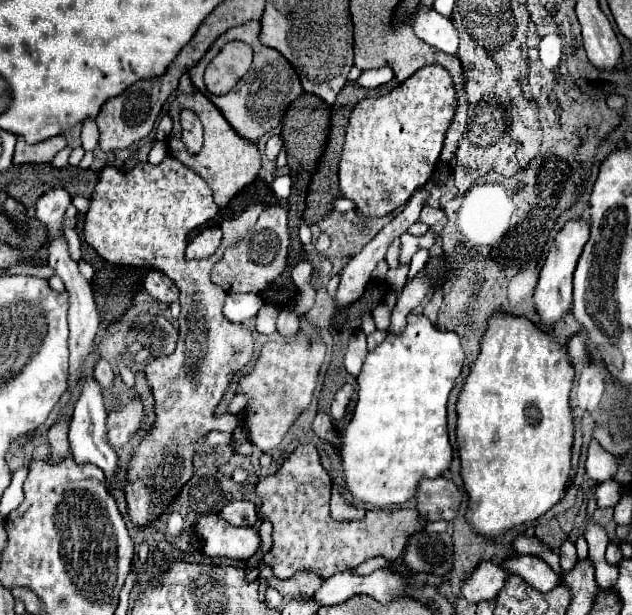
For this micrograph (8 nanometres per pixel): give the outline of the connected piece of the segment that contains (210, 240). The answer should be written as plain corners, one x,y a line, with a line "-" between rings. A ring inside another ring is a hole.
215,226
215,228
207,228
203,230
199,236
195,236
189,246
187,246
187,252
185,252
185,258
187,260
203,260
203,258
209,258
217,246
221,242
221,230

